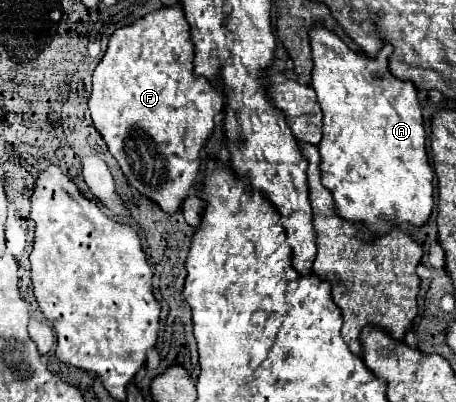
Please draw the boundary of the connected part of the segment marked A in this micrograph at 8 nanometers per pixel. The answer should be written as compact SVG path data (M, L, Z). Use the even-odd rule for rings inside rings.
M316 24L310 30L310 48L312 48L312 88L318 94L318 102L324 114L324 128L322 128L322 140L318 144L320 148L320 156L322 156L322 184L332 192L334 196L334 204L336 204L336 212L338 216L352 220L352 222L364 222L366 224L366 236L376 236L382 232L388 232L392 226L400 226L400 224L412 224L412 226L422 226L426 224L430 212L434 206L434 172L430 168L428 156L426 156L426 132L424 132L424 124L422 124L422 108L418 102L418 90L410 80L398 80L390 74L388 70L388 58L392 54L392 46L384 44L376 56L368 56L364 52L356 52L352 48L346 46L346 42L342 38L338 38L332 30Z

